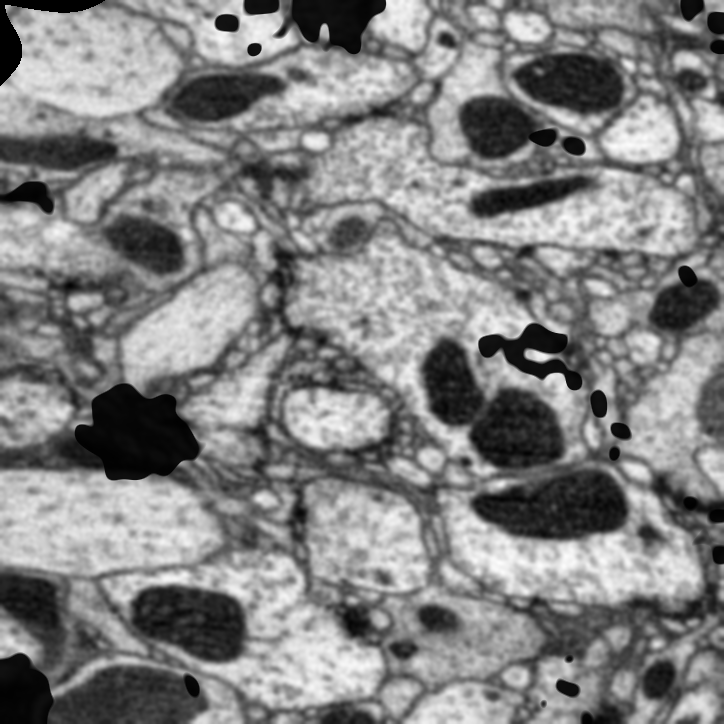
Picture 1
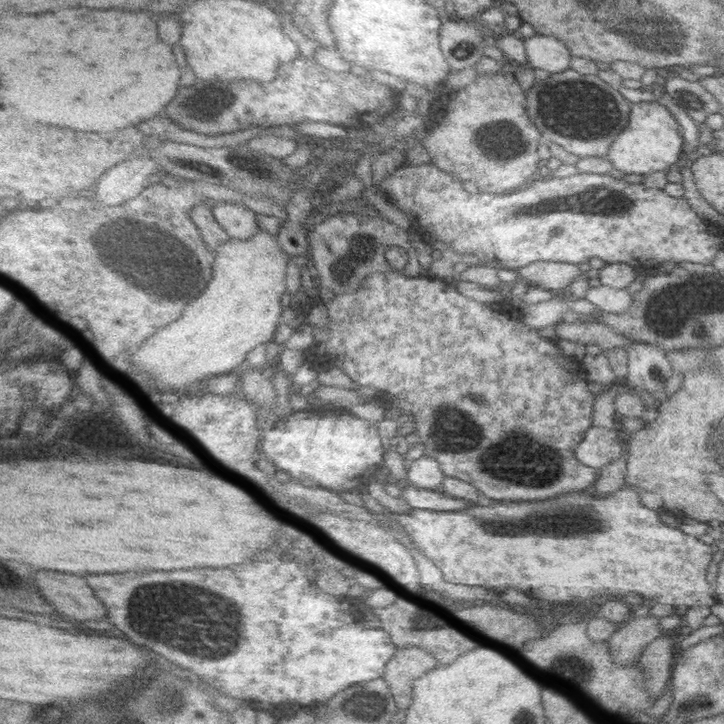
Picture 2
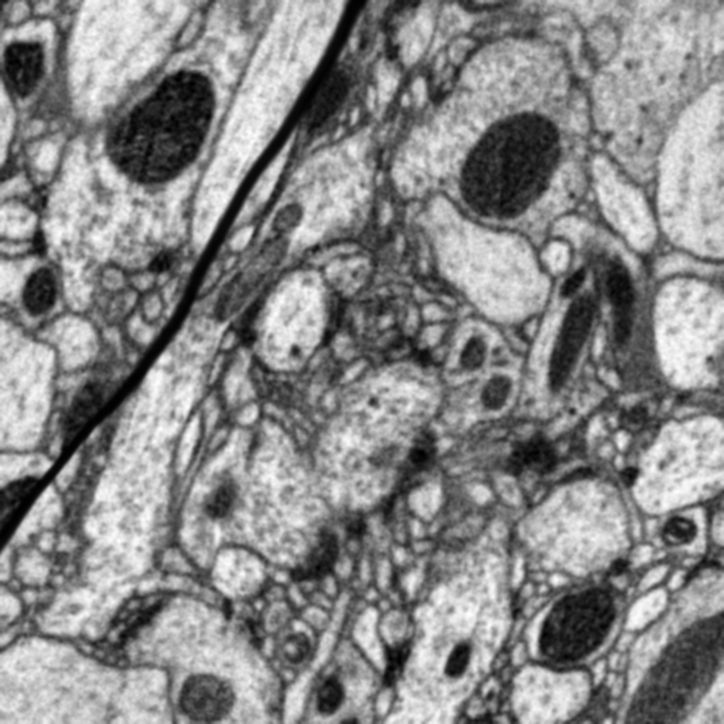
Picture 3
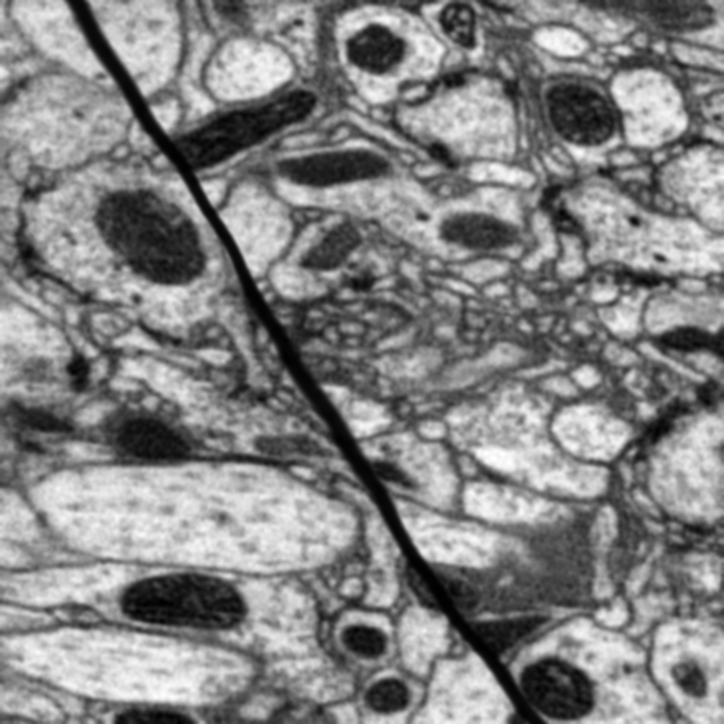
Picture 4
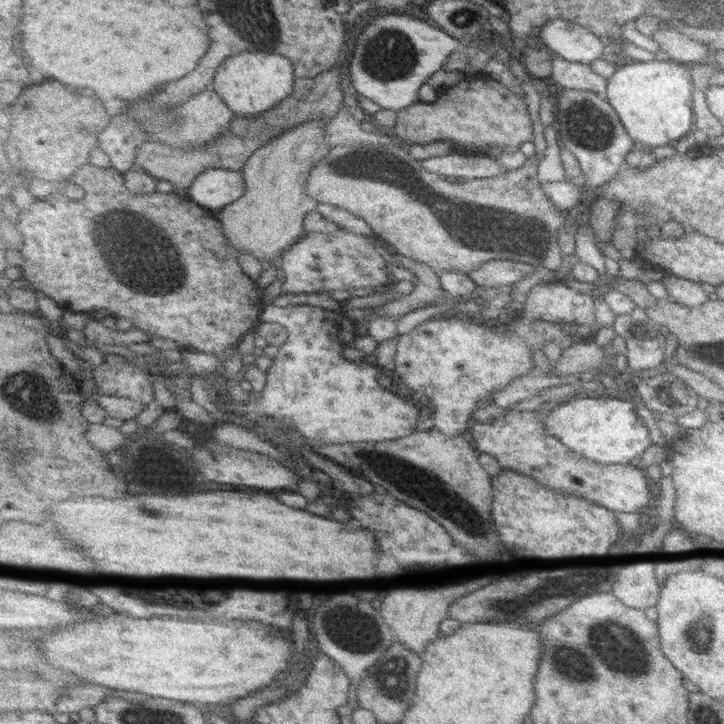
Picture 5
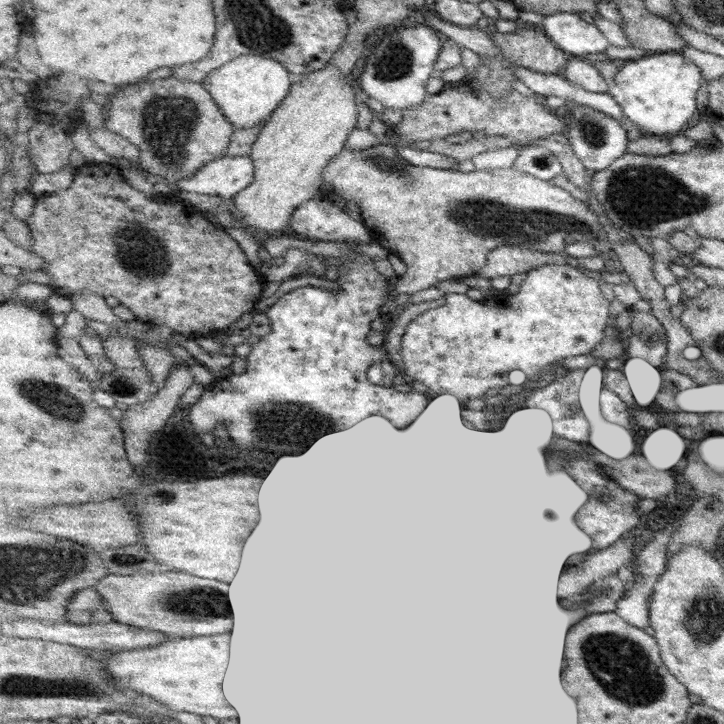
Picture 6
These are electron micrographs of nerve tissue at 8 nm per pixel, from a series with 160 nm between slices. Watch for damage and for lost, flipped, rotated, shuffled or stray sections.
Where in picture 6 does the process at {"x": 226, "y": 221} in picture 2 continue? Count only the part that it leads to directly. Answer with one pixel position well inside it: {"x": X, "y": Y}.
{"x": 226, "y": 178}

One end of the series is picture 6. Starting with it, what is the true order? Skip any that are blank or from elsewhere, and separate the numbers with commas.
6, 5, 4, 3, 2, 1

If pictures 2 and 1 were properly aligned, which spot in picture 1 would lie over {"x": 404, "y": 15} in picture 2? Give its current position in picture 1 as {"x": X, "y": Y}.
{"x": 398, "y": 2}

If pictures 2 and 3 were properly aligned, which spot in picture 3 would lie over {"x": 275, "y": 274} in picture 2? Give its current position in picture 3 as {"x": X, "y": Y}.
{"x": 489, "y": 290}

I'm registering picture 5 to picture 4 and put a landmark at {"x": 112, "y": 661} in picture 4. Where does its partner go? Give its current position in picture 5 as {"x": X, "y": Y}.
{"x": 106, "y": 649}

